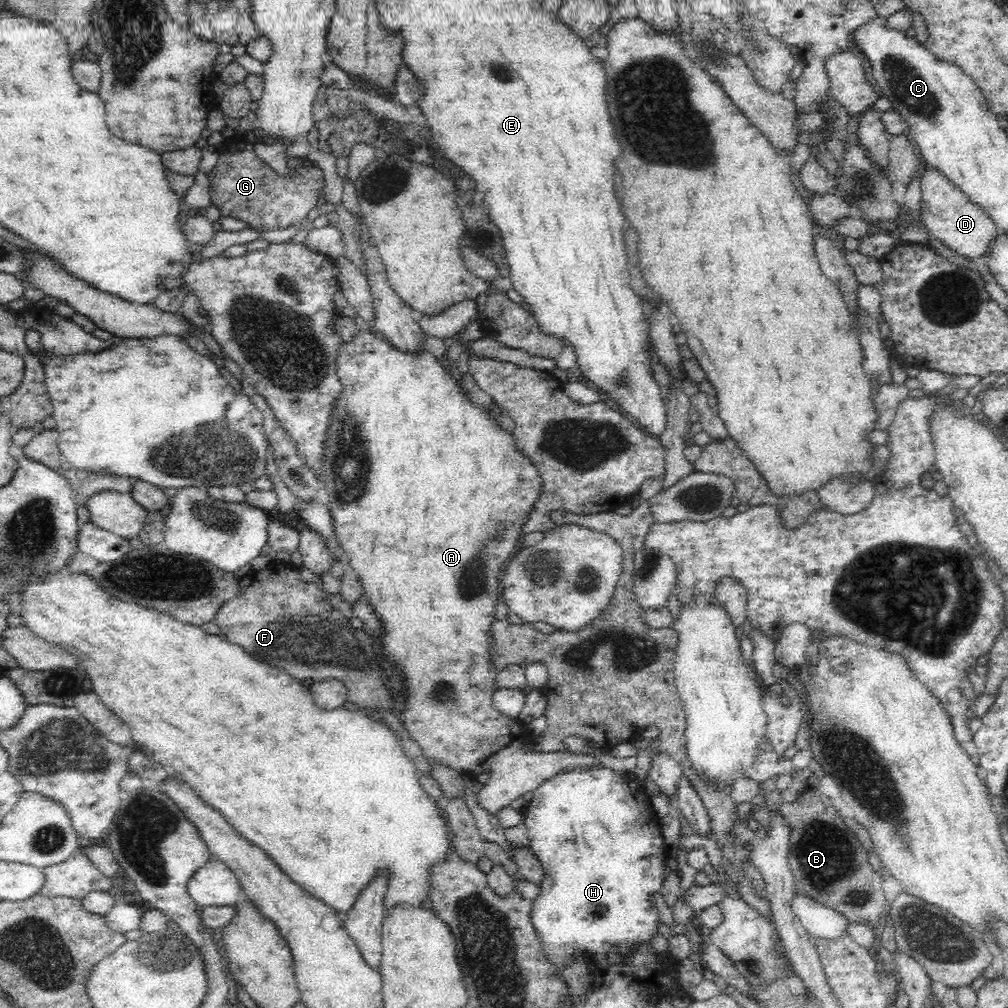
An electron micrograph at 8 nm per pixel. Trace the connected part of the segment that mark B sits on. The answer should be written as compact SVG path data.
M817 788L798 792L796 801L781 803L781 810L786 815L786 825L790 829L789 865L795 882L795 894L809 896L814 902L837 910L851 925L864 925L873 930L888 904L880 884L883 876L868 863L864 845L858 840L857 834L846 826L828 796Z

